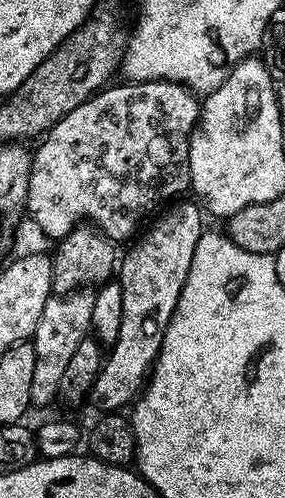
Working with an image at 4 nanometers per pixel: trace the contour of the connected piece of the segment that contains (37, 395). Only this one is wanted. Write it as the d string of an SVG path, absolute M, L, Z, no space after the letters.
M77 290L73 294L52 296L45 304L45 312L41 312L41 320L33 335L33 345L37 364L33 364L33 392L31 393L32 407L47 406L59 398L61 376L65 376L65 368L73 352L81 340L89 336L93 320L94 293L87 290Z

